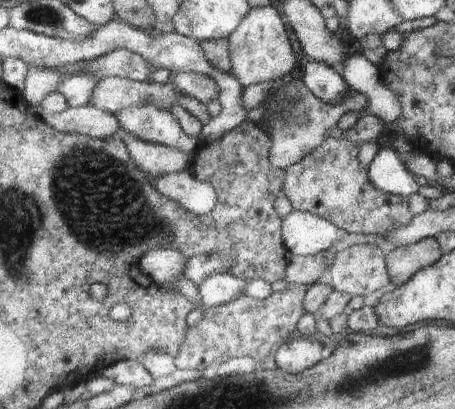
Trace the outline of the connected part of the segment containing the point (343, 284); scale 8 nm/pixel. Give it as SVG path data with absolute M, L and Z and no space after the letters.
M373 245L348 246L347 249L337 252L334 256L324 281L326 280L334 290L346 292L351 297L366 294L369 296L391 282L386 263L386 251Z

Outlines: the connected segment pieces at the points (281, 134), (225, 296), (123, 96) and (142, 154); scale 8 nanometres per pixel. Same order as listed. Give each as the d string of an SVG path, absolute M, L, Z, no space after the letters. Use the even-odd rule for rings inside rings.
M300 76L293 78L285 78L281 81L281 86L270 95L265 102L268 110L268 125L272 128L272 149L270 161L275 168L287 169L303 160L305 155L309 155L317 147L324 143L325 139L331 137L348 140L358 145L363 142L376 142L385 131L384 122L369 111L369 102L361 91L355 91L350 88L346 101L338 105L330 105L319 100L313 92L307 88ZM355 112L358 119L356 123L346 131L338 128L339 120L349 114Z
M215 273L206 278L199 286L201 304L213 308L233 302L245 293L248 282L231 273Z
M102 77L96 84L92 102L89 105L115 114L116 112L124 111L131 107L143 106L147 103L153 103L158 107L163 107L169 110L173 105L181 105L187 112L190 112L191 115L195 116L201 124L204 125L211 122L212 116L209 114L207 105L178 91L178 88L173 83L167 83L166 85L159 83L146 84L126 77Z
M123 127L115 136L126 142L133 160L140 169L146 172L147 176L156 177L167 173L178 173L190 168L191 156L184 150L144 141L139 137L134 137L134 134L128 133Z

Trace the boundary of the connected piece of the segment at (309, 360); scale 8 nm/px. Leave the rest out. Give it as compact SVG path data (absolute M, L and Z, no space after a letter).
M306 337L291 339L277 347L272 359L284 371L299 374L323 360L324 344Z

